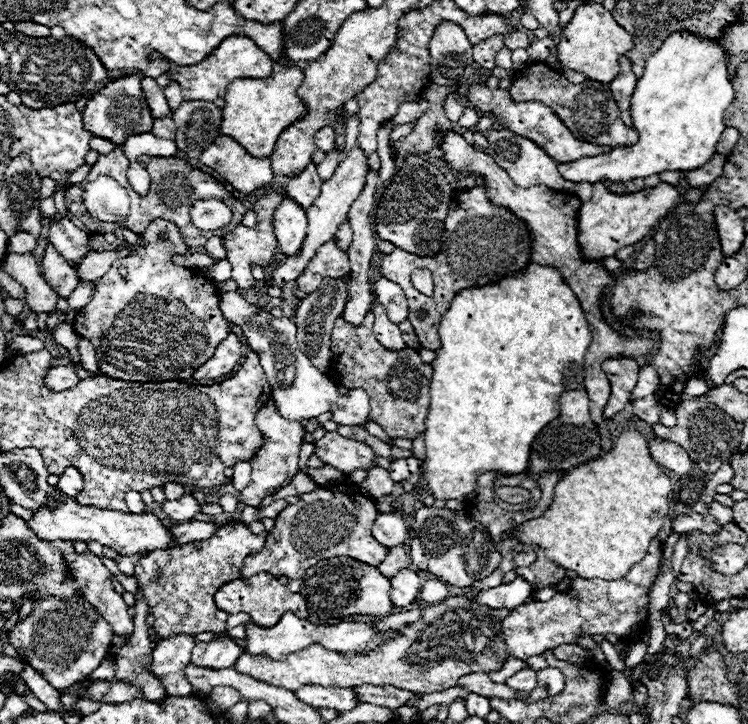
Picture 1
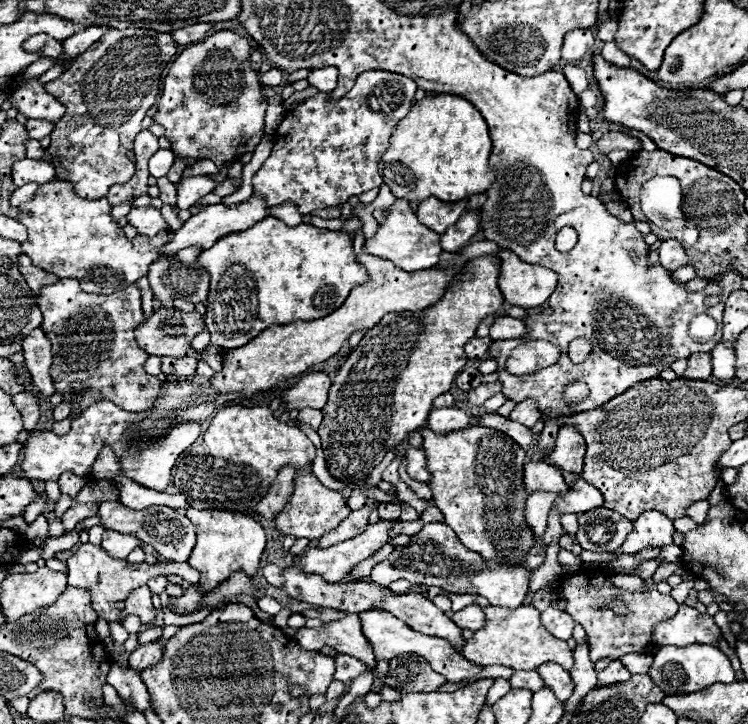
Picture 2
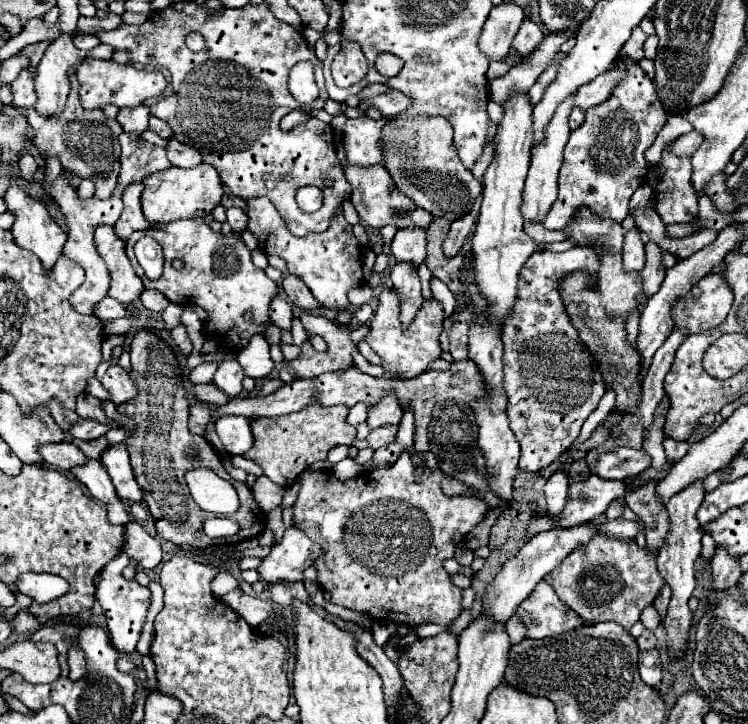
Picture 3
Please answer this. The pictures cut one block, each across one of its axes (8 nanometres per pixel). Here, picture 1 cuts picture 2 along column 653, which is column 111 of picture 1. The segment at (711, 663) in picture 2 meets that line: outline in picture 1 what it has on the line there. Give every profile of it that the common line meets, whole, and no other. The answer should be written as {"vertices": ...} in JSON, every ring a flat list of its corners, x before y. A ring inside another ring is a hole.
{"vertices":[[104,658,104,662,102,662,102,666,98,666,90,676,92,676,92,682,94,680,110,680,110,678,114,678,114,664,110,664,106,658]]}

